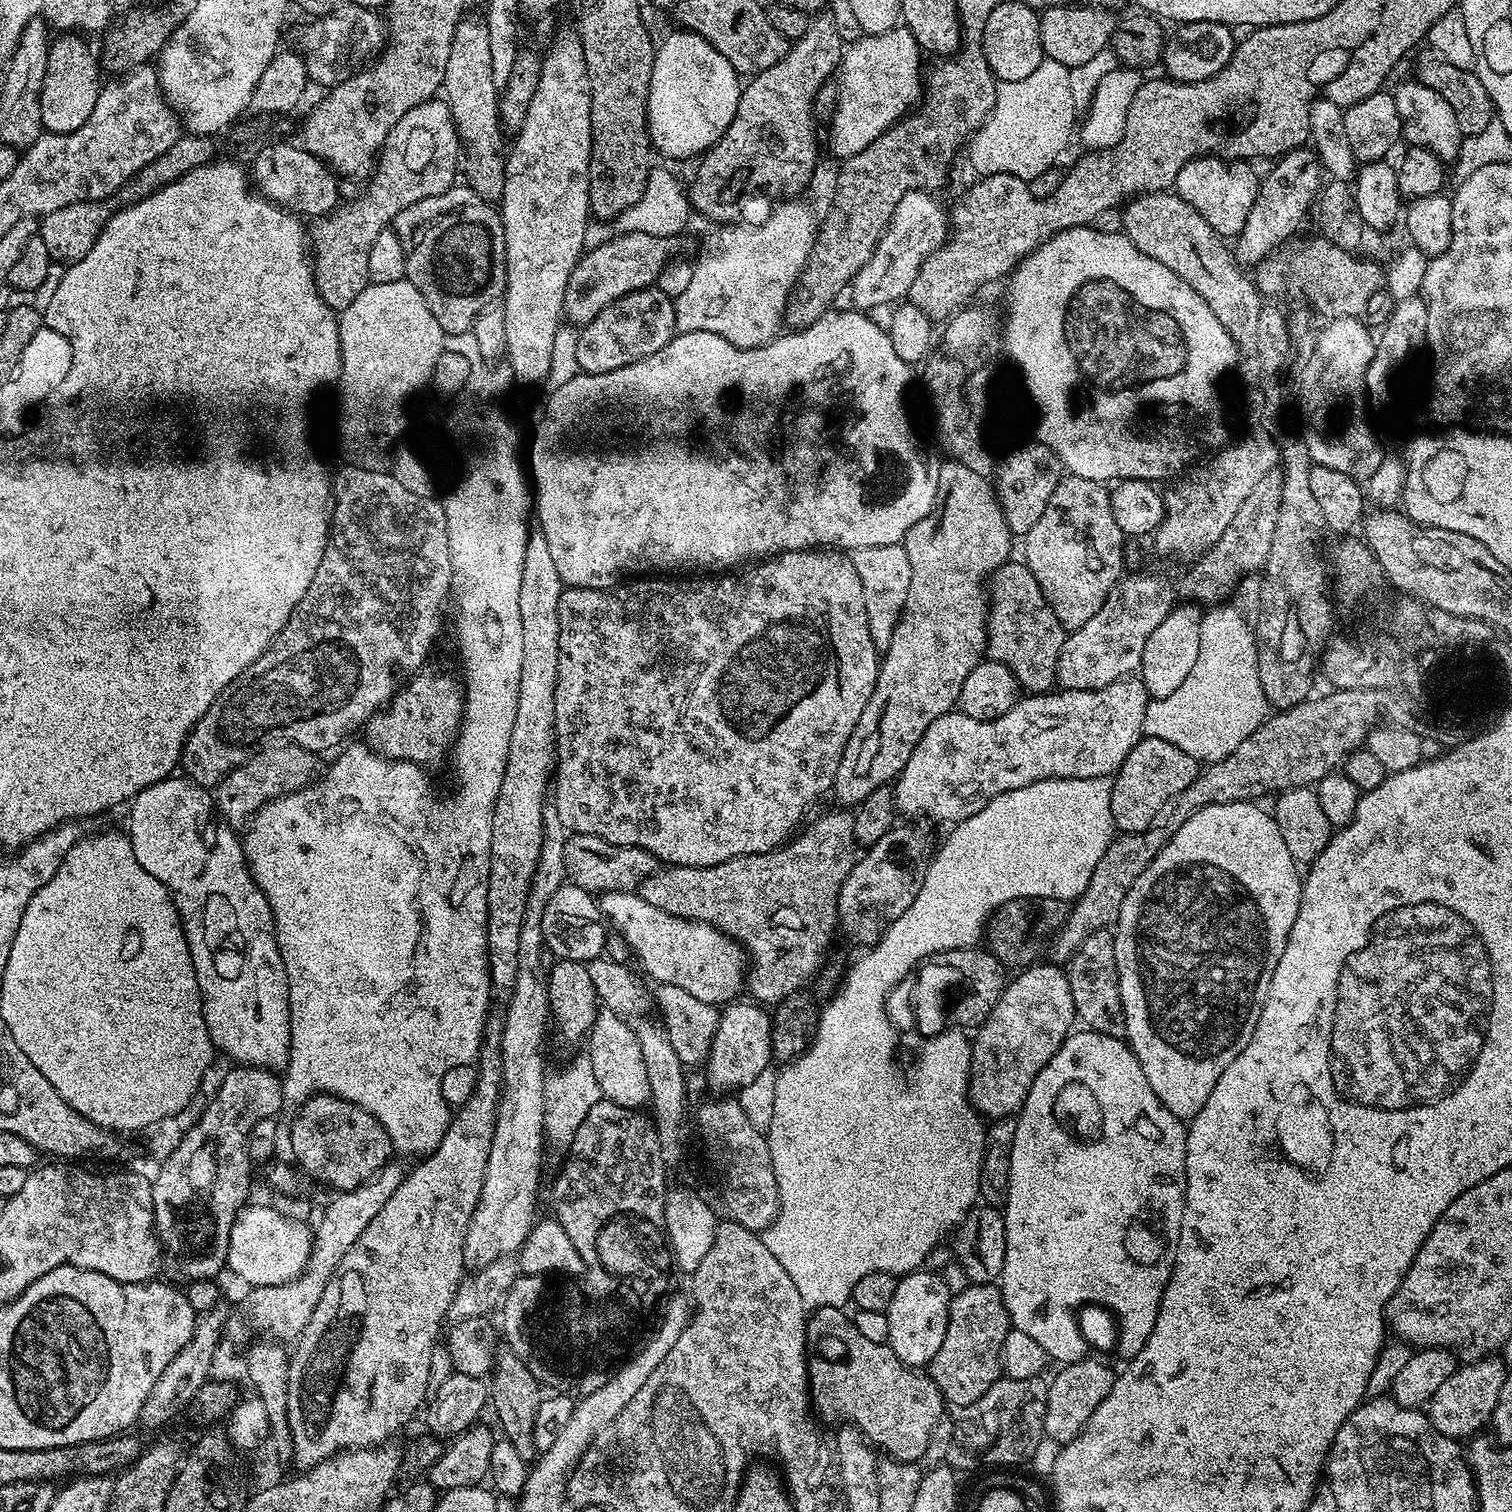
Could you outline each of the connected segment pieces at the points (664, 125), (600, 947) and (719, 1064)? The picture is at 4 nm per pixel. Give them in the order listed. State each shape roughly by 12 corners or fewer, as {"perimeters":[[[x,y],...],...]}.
{"perimeters":[[[698,34],[659,41],[648,135],[699,157],[736,116],[742,80]],[[565,882],[542,910],[544,948],[587,962],[605,951],[597,897]],[[732,1002],[702,1069],[716,1094],[752,1084],[774,1060],[772,1017]]]}

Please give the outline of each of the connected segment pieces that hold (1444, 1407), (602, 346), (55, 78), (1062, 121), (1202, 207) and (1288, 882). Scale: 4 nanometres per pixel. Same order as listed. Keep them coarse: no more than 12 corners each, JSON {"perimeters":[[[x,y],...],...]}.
{"perimeters":[[[1496,1354],[1461,1363],[1426,1404],[1443,1436],[1487,1425],[1506,1368]],[[657,286],[618,298],[576,336],[580,372],[630,366],[671,342]],[[77,33],[51,41],[39,96],[45,131],[93,113],[102,77]],[[1062,62],[997,87],[977,173],[1032,182],[1078,124]],[[1196,156],[1174,185],[1219,236],[1235,238],[1260,189],[1248,162]],[[1198,810],[1114,925],[1126,1043],[1181,1118],[1250,1042],[1302,891]]]}

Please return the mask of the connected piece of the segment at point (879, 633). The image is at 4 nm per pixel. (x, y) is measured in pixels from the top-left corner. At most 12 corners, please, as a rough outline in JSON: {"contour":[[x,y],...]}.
{"contour":[[903,543],[851,553],[872,647],[890,646],[910,590]]}

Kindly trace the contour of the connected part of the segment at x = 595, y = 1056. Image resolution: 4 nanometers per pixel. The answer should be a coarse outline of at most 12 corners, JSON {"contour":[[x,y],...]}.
{"contour":[[597,1009],[586,1058],[601,1095],[635,1109],[651,1101],[635,1029]]}

